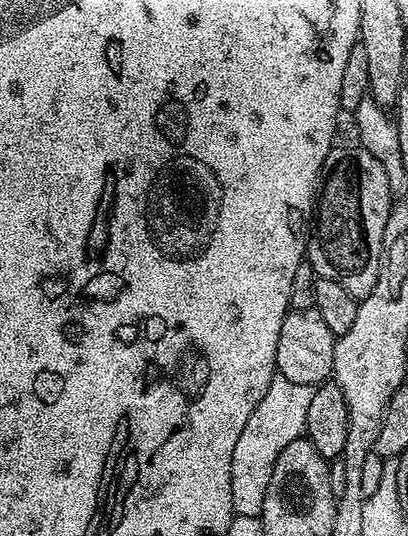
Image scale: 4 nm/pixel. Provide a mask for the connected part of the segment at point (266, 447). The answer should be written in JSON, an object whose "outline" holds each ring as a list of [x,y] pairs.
{"outline":[[[275,376],[269,383],[269,391],[261,398],[261,403],[253,410],[253,415],[245,423],[241,436],[237,438],[237,448],[233,450],[231,464],[231,498],[233,514],[250,513],[259,515],[263,512],[265,491],[277,463],[277,455],[289,447],[297,438],[304,436],[309,419],[309,402],[313,400],[316,386],[305,383],[292,383],[289,379]]]}

